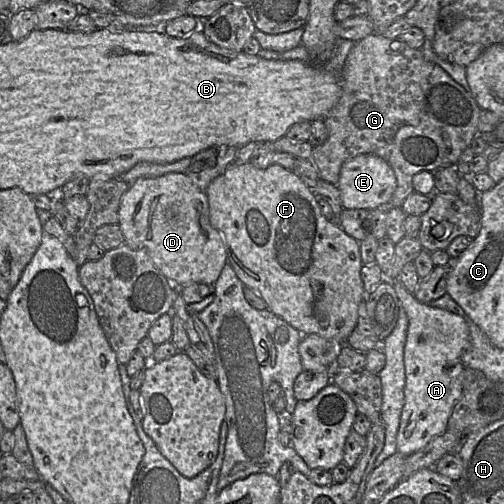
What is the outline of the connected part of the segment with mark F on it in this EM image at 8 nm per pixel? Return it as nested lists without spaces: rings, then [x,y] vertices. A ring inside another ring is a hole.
[[[233,162],[208,185],[205,192],[210,223],[221,233],[227,262],[241,282],[263,298],[267,309],[303,336],[317,334],[346,344],[357,324],[359,304],[367,295],[361,279],[360,242],[349,236],[336,220],[329,220],[323,215],[315,192],[292,170],[279,164],[259,169],[250,162]]]

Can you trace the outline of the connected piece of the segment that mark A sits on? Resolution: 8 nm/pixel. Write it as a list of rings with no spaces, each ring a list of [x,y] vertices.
[[[400,280],[390,282],[408,317],[404,347],[405,403],[396,443],[397,452],[409,457],[447,431],[449,417],[462,394],[462,374],[465,367],[461,357],[469,347],[470,331],[461,316],[421,303]]]

